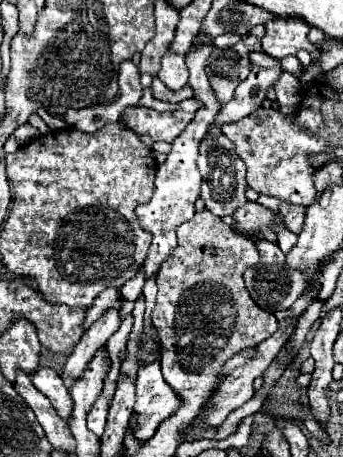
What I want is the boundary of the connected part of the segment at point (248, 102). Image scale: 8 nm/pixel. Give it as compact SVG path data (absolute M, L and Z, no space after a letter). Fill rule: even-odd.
M251 53L251 73L243 83L235 89L233 101L225 103L217 115L217 119L211 123L211 131L219 133L219 127L227 121L237 121L261 107L261 101L265 99L267 87L275 83L275 79L281 73L281 63L277 59L271 59L265 53Z

